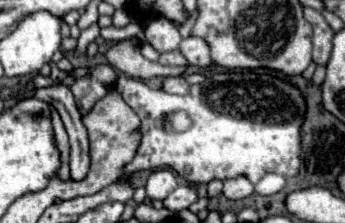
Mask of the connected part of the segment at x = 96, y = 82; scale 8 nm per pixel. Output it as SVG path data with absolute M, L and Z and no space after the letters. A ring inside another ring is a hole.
M98 64L92 68L88 78L78 78L72 84L72 92L76 96L78 110L84 114L92 108L96 100L100 100L108 92L108 84L116 82L116 90L130 104L130 108L140 116L142 122L142 144L138 148L136 158L128 164L126 176L132 176L136 170L146 168L172 168L190 184L210 182L214 178L226 180L228 176L246 176L252 184L256 184L266 172L276 172L286 178L296 176L302 164L300 160L300 126L304 120L304 98L300 90L290 86L286 80L272 76L268 72L258 70L236 70L236 72L216 72L206 78L204 84L192 86L190 94L174 96L164 92L162 88L150 88L142 80L116 74L110 64Z

